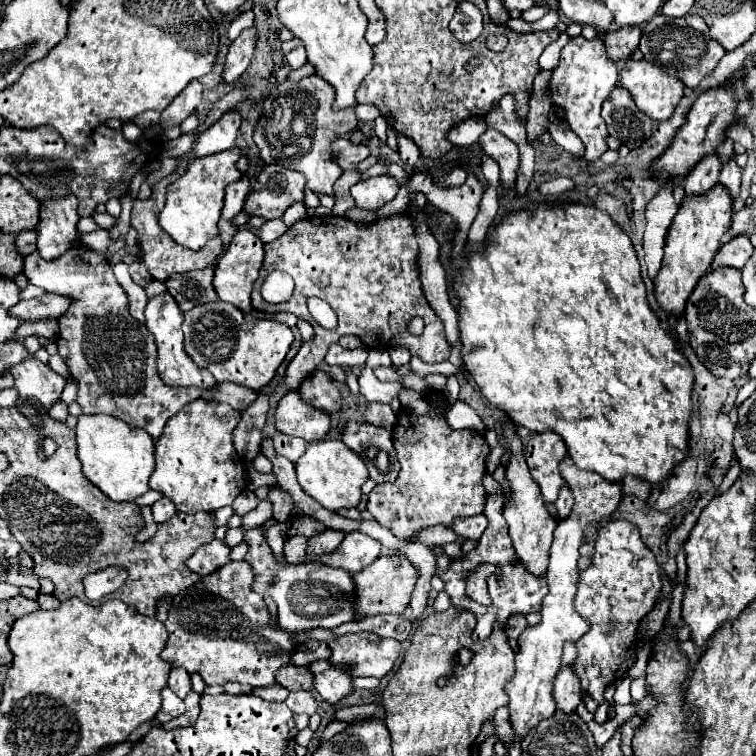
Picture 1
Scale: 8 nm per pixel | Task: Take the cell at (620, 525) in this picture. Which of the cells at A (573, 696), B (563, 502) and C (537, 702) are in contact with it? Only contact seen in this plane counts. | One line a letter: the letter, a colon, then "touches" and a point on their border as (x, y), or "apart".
A: touches (578, 678)
B: apart
C: touches (578, 612)

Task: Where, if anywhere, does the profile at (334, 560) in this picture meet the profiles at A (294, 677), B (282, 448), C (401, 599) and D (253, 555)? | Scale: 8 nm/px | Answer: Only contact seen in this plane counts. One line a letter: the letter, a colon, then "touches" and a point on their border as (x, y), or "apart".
A: apart
B: apart
C: touches (369, 565)
D: touches (330, 566)

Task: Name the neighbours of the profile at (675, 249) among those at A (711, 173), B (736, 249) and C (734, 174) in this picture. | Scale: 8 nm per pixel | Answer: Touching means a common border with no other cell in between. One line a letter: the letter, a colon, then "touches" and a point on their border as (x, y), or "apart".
A: touches (703, 193)
B: touches (717, 252)
C: touches (727, 190)

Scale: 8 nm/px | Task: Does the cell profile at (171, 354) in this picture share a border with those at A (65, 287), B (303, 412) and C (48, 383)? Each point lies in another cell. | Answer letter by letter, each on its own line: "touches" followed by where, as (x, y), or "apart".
A: touches (157, 367)
B: apart
C: apart

